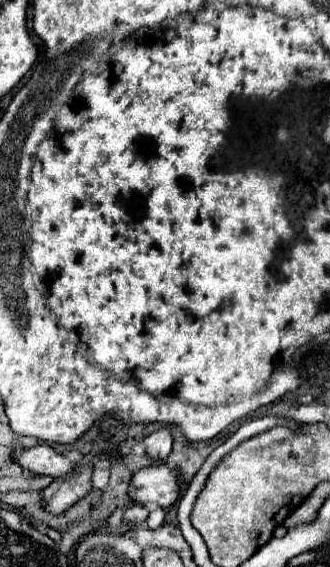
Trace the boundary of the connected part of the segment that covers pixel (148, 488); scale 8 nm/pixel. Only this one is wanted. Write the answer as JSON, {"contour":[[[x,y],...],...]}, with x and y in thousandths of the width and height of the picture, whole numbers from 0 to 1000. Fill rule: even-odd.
{"contour":[[[467,818],[418,829],[394,847],[394,875],[418,889],[515,892],[545,871],[539,832],[503,818]]]}

